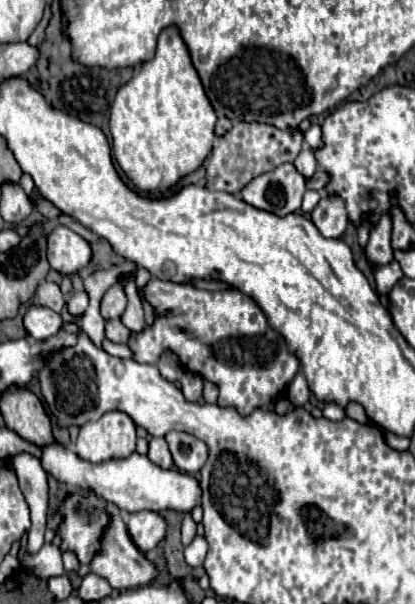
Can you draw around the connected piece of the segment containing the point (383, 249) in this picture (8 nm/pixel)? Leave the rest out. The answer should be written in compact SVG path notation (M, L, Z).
M383 215L381 221L371 231L369 243L365 247L365 257L369 265L381 267L393 261L393 249L391 249L391 217Z

